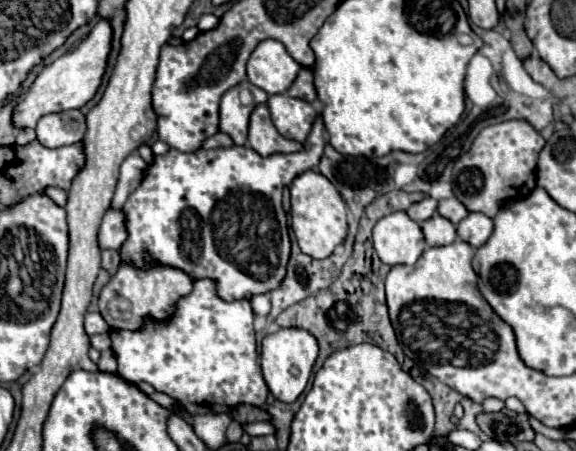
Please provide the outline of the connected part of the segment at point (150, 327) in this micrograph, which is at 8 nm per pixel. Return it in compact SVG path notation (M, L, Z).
M196 279L192 293L178 299L170 319L154 321L152 317L146 317L142 329L110 331L112 351L118 361L118 375L124 379L138 379L150 383L156 391L170 395L190 415L228 413L236 405L262 407L268 397L268 387L260 373L252 323L254 323L254 311L248 299L224 301L218 297L214 281Z

